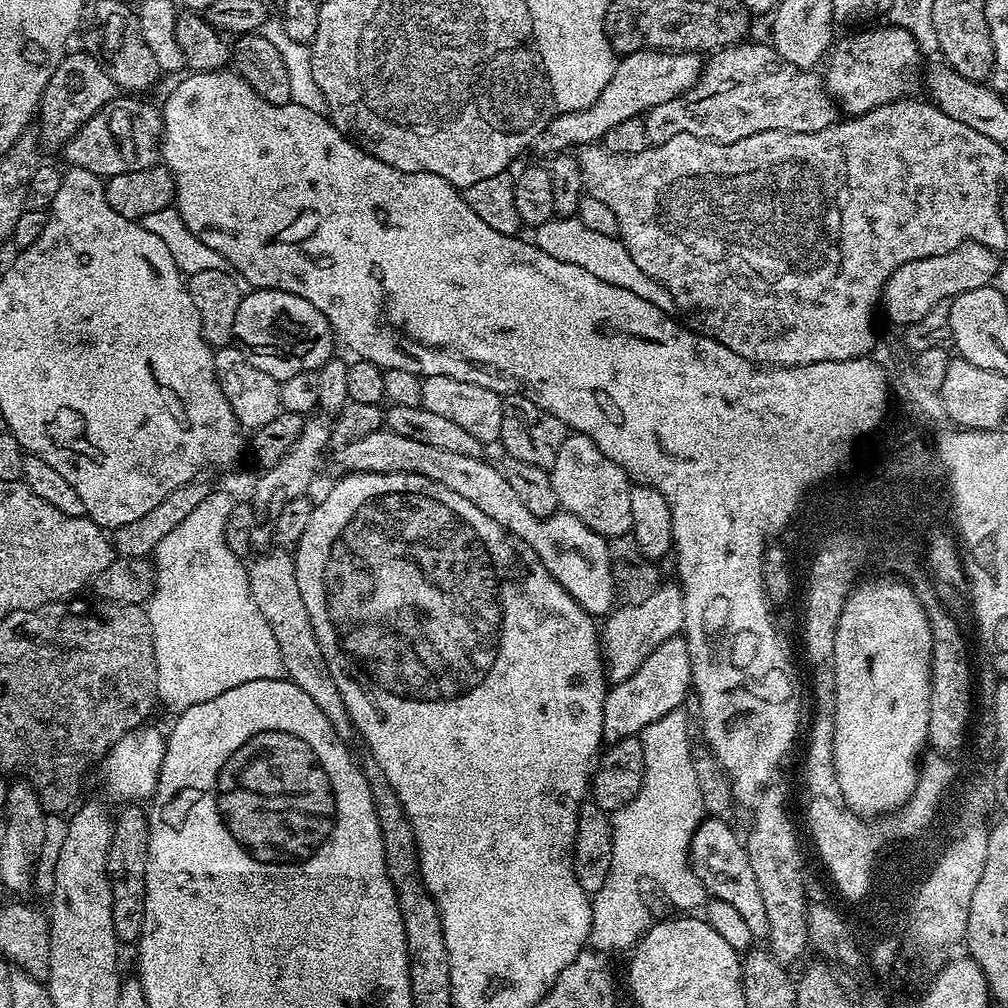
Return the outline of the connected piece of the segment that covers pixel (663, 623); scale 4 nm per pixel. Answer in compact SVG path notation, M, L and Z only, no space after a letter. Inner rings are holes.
M661 583L646 602L617 607L603 621L601 651L607 677L613 683L630 678L662 642L681 635L684 627L684 592L679 583Z

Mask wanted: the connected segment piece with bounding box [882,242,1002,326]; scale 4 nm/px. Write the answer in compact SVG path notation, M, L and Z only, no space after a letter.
M965 242L959 244L952 252L941 256L922 258L914 262L906 262L894 270L894 274L884 283L882 293L882 312L892 316L892 320L900 326L918 322L929 314L940 300L951 301L953 297L964 294L968 290L991 285L995 274L1002 263L1001 257L993 249Z

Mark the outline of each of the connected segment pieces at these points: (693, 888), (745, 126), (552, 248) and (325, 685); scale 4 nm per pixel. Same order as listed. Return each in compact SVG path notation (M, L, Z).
M678 707L663 716L658 718L656 722L650 722L650 726L646 726L643 732L640 733L640 745L642 746L642 754L644 755L644 777L642 778L642 786L638 790L638 794L626 806L622 806L614 813L611 813L612 821L612 861L610 862L610 874L606 874L606 882L602 886L602 890L598 890L591 897L592 901L592 925L590 926L590 934L588 935L588 944L595 951L601 954L609 954L608 952L616 952L619 948L625 950L631 949L636 941L648 931L650 927L650 919L648 920L648 904L644 901L644 896L640 893L640 883L649 876L658 887L664 891L664 896L673 904L674 907L680 908L681 913L688 914L692 908L703 909L706 904L706 893L704 887L700 885L700 880L694 874L692 869L692 861L688 859L688 851L692 842L692 835L701 820L705 819L706 813L702 806L702 793L698 791L698 782L694 779L694 766L692 765L692 740L688 736L688 716L684 713L683 707Z
M741 42L723 49L703 65L698 82L691 90L662 106L654 106L643 117L649 145L665 144L674 134L694 134L703 140L719 144L738 142L750 138L755 132L817 132L837 123L838 108L821 77L812 70L802 70L786 62L777 54L771 43L748 44Z
M553 218L547 220L542 227L535 229L534 243L550 258L558 258L558 262L570 262L570 266L582 266L594 278L602 278L602 282L610 282L610 286L622 286L622 290L630 290L630 294L638 294L638 298L646 298L646 302L654 302L658 310L672 314L677 311L672 295L658 282L654 282L642 271L634 258L624 249L624 241L616 236L598 234L584 226L577 218Z
M265 551L250 564L250 594L254 602L258 602L262 618L270 622L274 638L278 638L278 650L282 654L287 679L296 684L298 690L304 691L317 704L318 710L326 714L326 718L330 718L330 726L334 726L341 740L351 741L351 736L355 737L358 731L346 710L346 702L342 702L342 694L334 682L334 674L330 674L330 666L326 666L322 646L318 646L318 638L314 638L314 626L310 622L310 614L306 614L306 602L302 602L302 594L298 591L296 561L287 551L272 551Z

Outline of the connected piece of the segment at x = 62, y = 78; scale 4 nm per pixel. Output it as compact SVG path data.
M83 50L71 52L60 57L60 65L56 67L54 74L50 74L50 82L46 82L46 90L40 99L38 140L45 149L63 149L67 141L72 139L91 116L104 109L118 96L117 84L90 53Z

